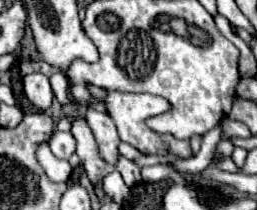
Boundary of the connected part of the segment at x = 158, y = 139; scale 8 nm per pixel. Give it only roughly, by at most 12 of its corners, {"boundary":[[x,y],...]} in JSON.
{"boundary":[[87,84],[119,138],[141,154],[191,158],[189,140],[151,130],[145,120],[171,104],[151,94]]}

